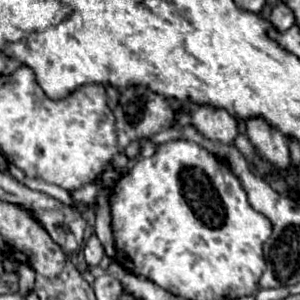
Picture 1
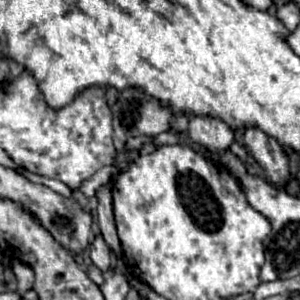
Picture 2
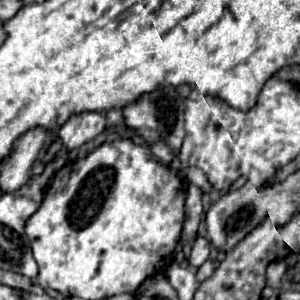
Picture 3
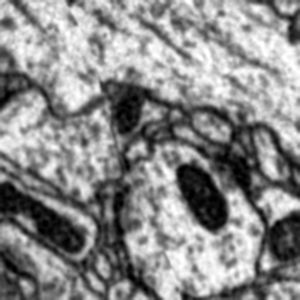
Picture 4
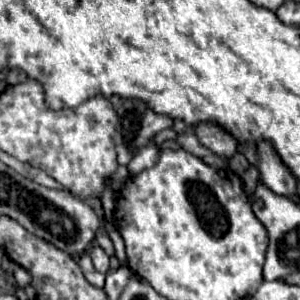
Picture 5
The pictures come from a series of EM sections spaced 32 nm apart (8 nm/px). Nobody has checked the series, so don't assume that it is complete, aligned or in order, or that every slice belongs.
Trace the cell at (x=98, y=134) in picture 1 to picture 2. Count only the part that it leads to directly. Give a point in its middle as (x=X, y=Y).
(x=69, y=144)

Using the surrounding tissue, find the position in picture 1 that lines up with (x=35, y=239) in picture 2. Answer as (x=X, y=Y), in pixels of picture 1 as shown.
(x=35, y=242)

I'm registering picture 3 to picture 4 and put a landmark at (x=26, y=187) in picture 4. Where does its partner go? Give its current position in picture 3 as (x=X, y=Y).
(x=281, y=184)

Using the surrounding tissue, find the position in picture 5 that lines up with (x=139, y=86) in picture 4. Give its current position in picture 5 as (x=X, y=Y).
(x=142, y=95)

